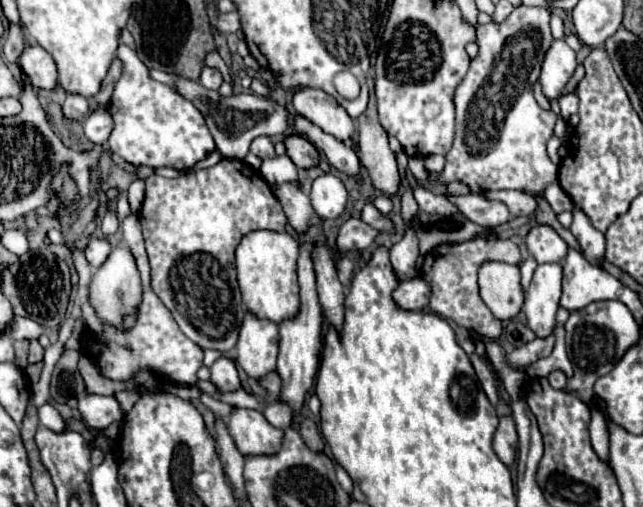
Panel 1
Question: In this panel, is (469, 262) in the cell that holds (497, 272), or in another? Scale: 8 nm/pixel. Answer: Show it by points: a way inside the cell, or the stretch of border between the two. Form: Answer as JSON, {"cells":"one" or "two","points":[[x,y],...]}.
{"cells":"two","points":[[502,322],[492,315],[488,306],[480,297],[477,272],[482,263],[489,260],[519,265]]}

